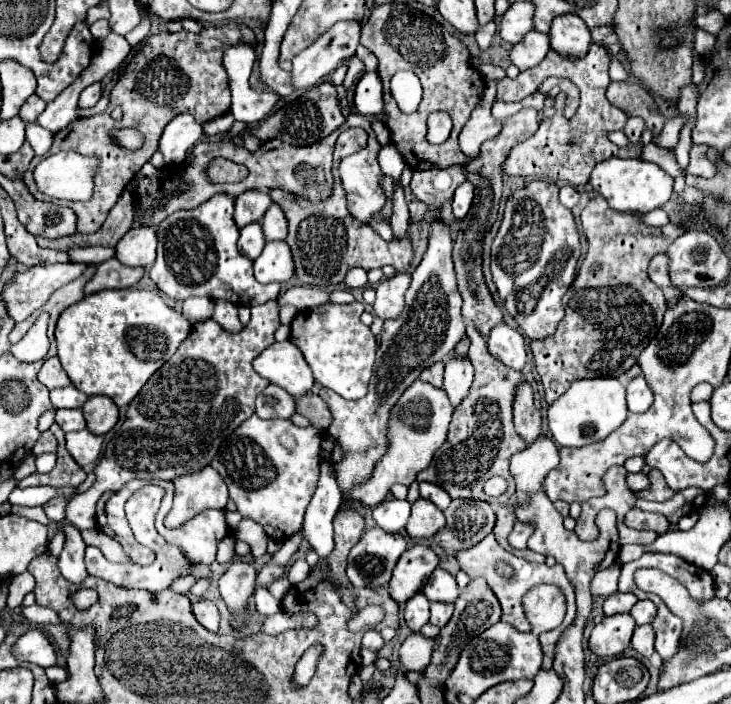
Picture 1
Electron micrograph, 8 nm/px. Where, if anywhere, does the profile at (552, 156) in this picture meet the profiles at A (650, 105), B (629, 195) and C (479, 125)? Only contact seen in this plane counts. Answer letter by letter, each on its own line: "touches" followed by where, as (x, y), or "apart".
A: touches (612, 104)
B: touches (594, 166)
C: touches (496, 89)

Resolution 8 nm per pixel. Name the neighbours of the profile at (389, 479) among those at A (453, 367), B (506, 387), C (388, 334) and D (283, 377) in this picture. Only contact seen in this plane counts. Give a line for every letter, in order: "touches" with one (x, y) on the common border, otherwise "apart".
A: touches (448, 397)
B: touches (439, 447)
C: touches (387, 440)
D: apart

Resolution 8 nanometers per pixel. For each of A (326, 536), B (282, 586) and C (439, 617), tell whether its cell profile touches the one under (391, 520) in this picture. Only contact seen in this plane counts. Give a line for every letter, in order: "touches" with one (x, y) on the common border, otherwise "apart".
A: apart
B: apart
C: apart

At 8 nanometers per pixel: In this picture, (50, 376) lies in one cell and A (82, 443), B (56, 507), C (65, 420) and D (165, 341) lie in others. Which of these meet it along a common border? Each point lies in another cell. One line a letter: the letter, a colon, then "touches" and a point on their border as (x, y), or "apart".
A: apart
B: apart
C: apart
D: touches (64, 370)

